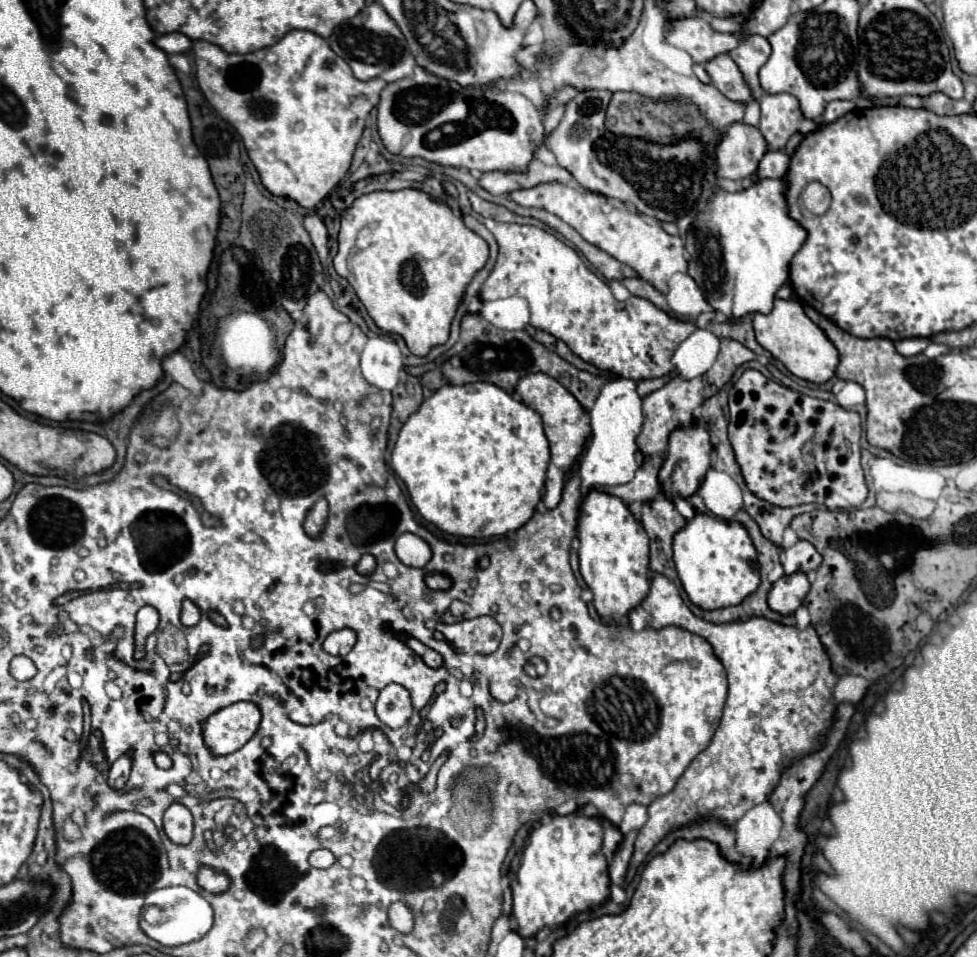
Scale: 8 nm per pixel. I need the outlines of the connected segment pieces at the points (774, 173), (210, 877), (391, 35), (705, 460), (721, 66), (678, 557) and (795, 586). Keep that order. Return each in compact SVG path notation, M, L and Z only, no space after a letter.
M768 151L758 165L758 177L760 179L764 177L780 179L786 175L788 163L790 163L790 155L786 155L784 151Z
M202 869L198 871L198 885L210 893L218 893L218 891L226 891L226 887L230 885L230 879L226 879L226 875L210 871L210 869Z
M372 3L372 5L364 7L356 17L338 25L334 29L334 33L328 37L328 43L330 43L332 51L350 65L354 77L360 81L374 79L386 67L396 65L400 61L404 61L406 57L410 57L402 31L398 31L398 25L386 15L386 11L382 9L380 3Z
M700 425L676 427L670 433L668 453L666 453L664 465L660 469L662 489L666 491L666 495L670 499L674 499L674 497L690 497L692 493L696 493L696 489L700 487L700 481L704 479L704 475L706 475L706 471L710 467L710 451L712 451L712 443L710 443L708 427L700 427Z
M716 55L714 59L704 63L706 73L710 75L714 87L724 93L728 99L750 103L750 91L746 91L746 83L742 83L742 75L738 75L738 67L730 63L728 55Z
M696 513L674 535L674 563L690 601L702 609L722 609L742 603L760 583L756 549L742 523L718 521L706 513Z
M798 571L792 575L784 575L776 583L772 583L772 589L768 593L768 603L774 611L790 615L804 603L808 589L810 583L806 579L806 573Z

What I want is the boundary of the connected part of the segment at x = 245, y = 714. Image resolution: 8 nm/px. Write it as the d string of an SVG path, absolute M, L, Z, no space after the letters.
M254 703L228 705L202 721L202 734L212 755L230 755L246 745L260 725L260 711Z

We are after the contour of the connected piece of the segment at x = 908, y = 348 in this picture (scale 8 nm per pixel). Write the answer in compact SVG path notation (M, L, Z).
M912 337L912 339L902 339L902 341L898 341L898 343L896 343L896 349L898 349L900 355L910 357L910 355L922 353L922 351L928 347L928 343L930 343L930 339L926 339L926 337Z

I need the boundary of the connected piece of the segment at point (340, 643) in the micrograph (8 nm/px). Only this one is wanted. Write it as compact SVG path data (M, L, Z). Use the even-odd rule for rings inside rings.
M340 629L334 635L326 637L326 651L332 655L346 655L356 643L356 631L354 629Z

